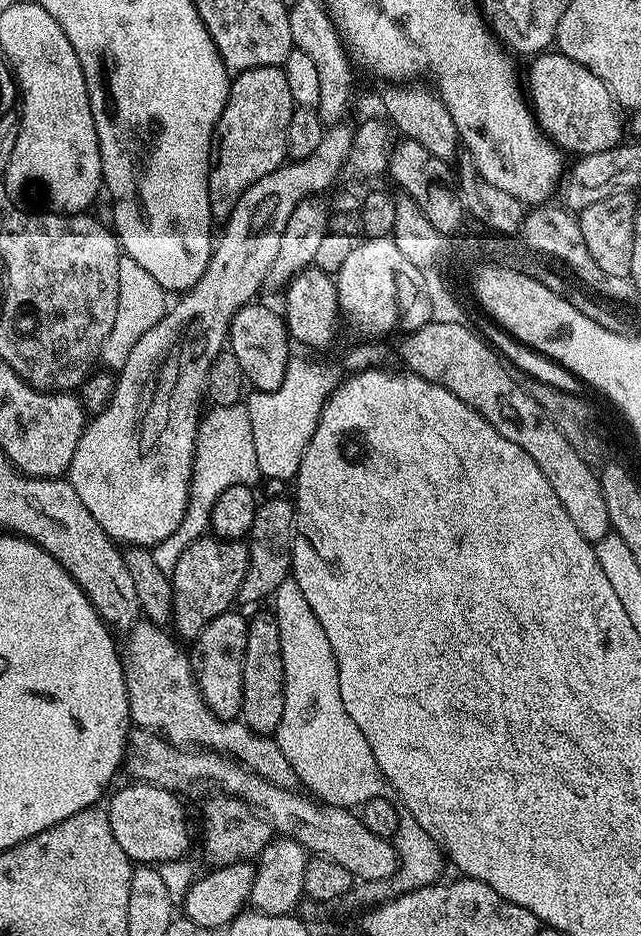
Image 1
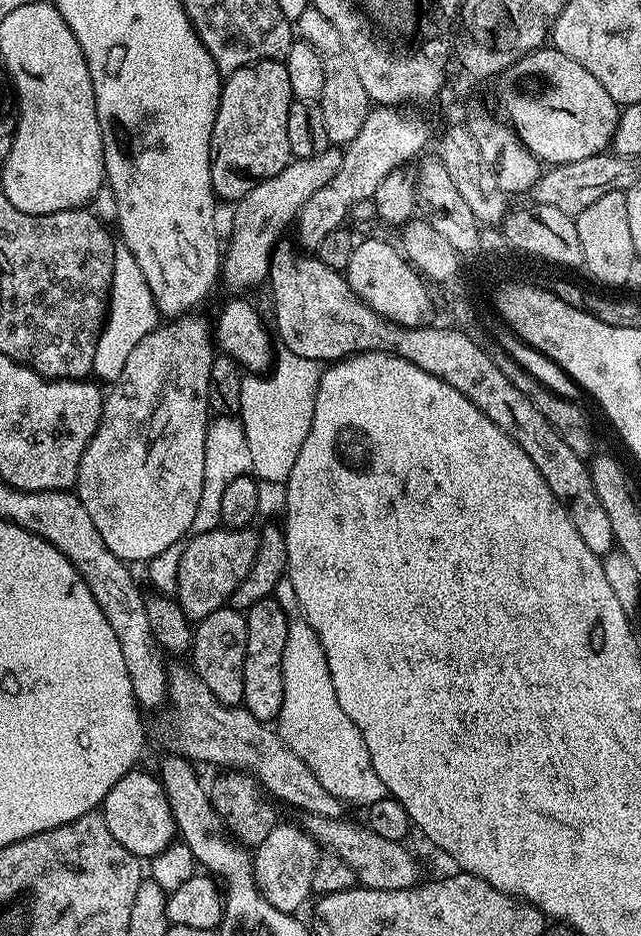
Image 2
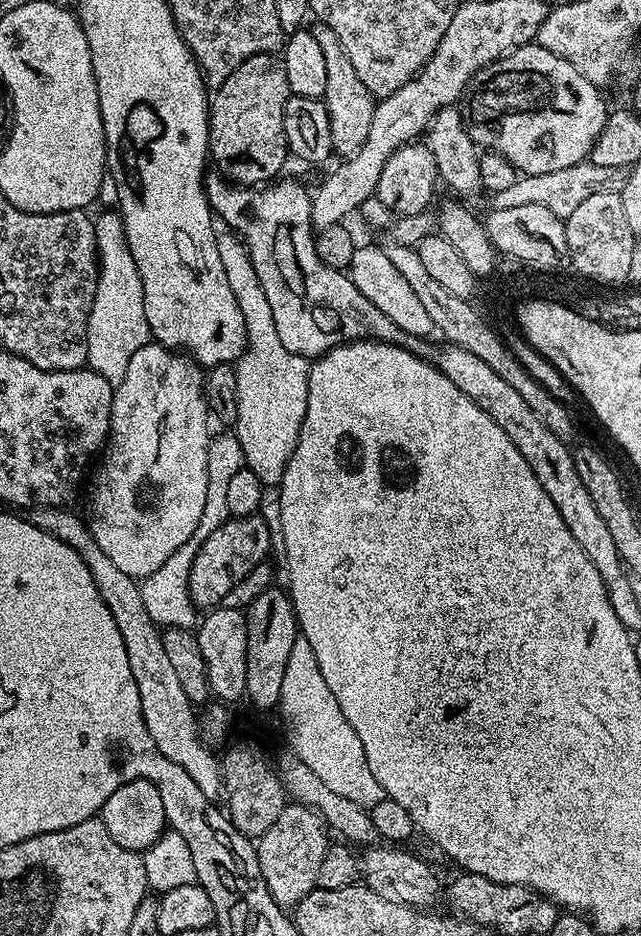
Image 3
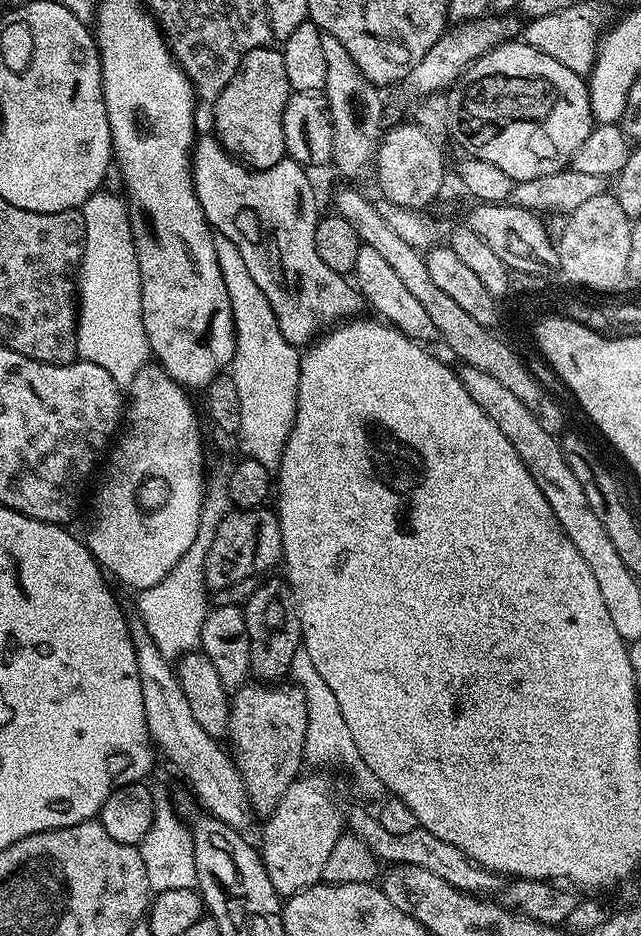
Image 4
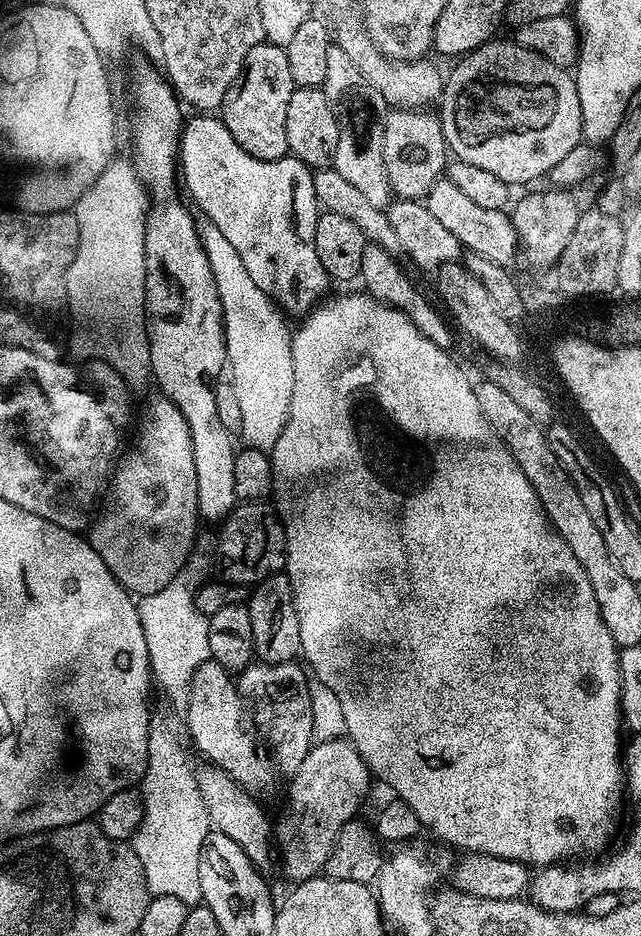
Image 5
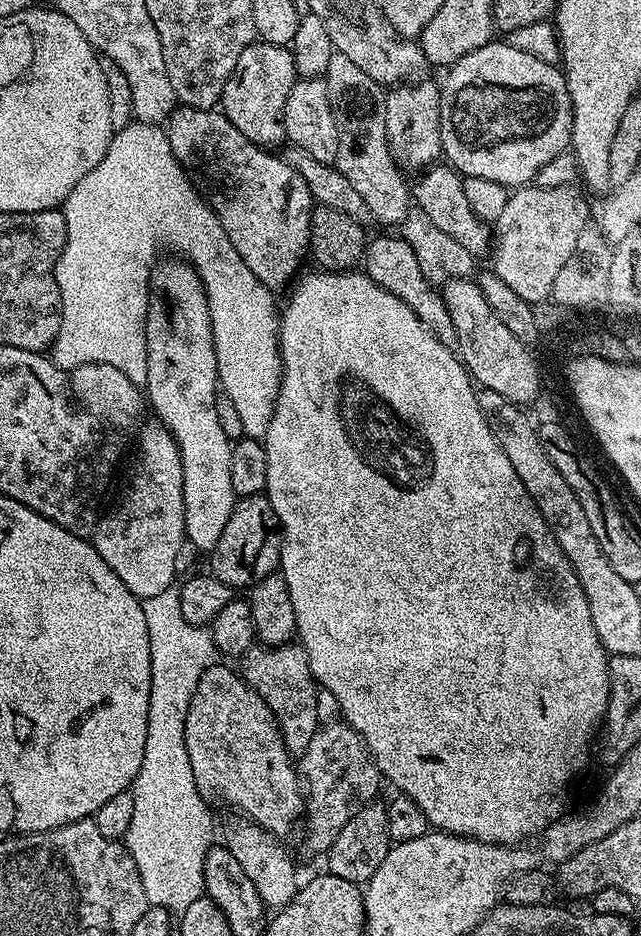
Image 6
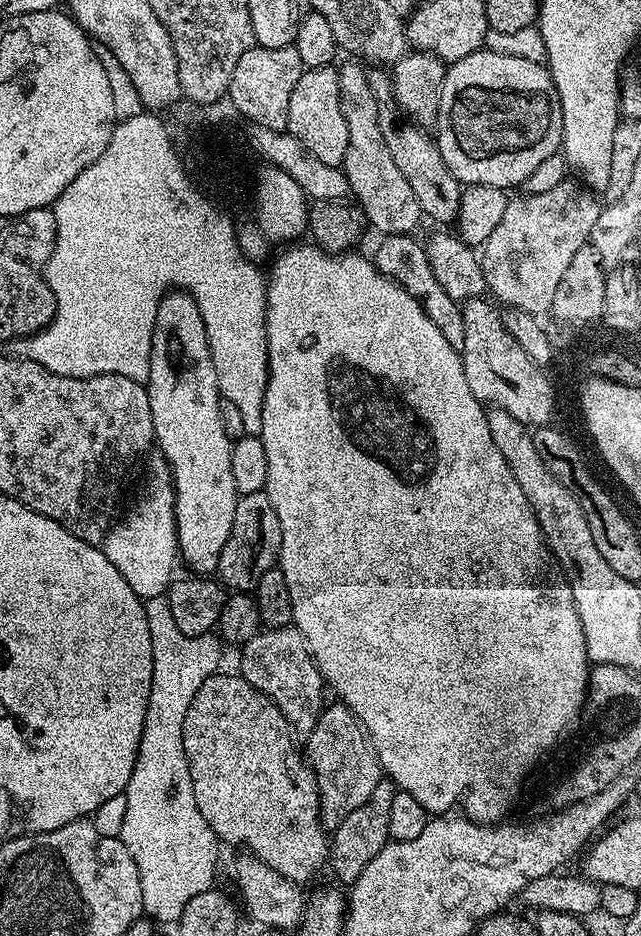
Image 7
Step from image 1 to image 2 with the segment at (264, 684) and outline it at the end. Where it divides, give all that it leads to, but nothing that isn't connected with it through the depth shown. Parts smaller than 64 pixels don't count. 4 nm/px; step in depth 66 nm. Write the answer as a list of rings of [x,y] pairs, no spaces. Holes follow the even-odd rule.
[[[275,595],[254,602],[246,613],[248,633],[246,634],[246,662],[244,663],[244,702],[243,708],[254,718],[265,722],[277,719],[282,710],[284,679],[282,678],[282,650],[286,650],[286,630],[289,613],[282,610]]]

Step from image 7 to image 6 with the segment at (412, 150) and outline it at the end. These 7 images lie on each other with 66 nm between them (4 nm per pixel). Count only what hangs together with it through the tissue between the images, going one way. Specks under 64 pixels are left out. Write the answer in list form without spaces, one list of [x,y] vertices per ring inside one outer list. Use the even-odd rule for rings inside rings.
[[[437,162],[433,164],[431,168],[421,171],[418,179],[420,179],[420,181],[414,184],[415,207],[426,214],[426,216],[430,218],[430,221],[434,222],[435,226],[438,226],[438,229],[442,230],[443,233],[450,234],[459,245],[464,246],[472,256],[475,258],[481,258],[481,256],[487,257],[494,244],[494,232],[485,221],[481,220],[480,215],[470,206],[470,202],[464,193],[464,181],[460,173],[447,163]]]

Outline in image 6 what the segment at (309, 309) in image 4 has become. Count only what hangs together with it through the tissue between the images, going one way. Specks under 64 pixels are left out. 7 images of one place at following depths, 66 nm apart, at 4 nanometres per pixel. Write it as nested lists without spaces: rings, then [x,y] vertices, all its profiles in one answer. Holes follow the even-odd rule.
[[[176,106],[166,121],[168,141],[173,154],[181,164],[191,165],[192,152],[204,160],[213,160],[218,171],[224,175],[224,184],[228,189],[220,201],[215,201],[216,213],[220,215],[222,230],[226,230],[226,238],[234,242],[234,250],[242,254],[242,262],[250,266],[254,278],[262,282],[267,288],[279,290],[293,283],[297,279],[299,256],[307,257],[310,249],[310,218],[314,201],[310,194],[310,186],[306,186],[306,178],[288,164],[287,159],[280,160],[271,151],[250,143],[248,139],[236,129],[224,116],[223,111],[207,108],[185,108]]]

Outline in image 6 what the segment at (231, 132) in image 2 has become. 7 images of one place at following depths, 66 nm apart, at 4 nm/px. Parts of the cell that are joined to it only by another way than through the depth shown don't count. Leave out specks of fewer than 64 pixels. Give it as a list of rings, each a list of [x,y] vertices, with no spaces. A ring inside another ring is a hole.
[[[257,39],[250,46],[246,46],[246,50],[242,50],[242,58],[238,58],[238,66],[234,66],[234,74],[226,82],[224,92],[220,96],[219,107],[250,143],[265,150],[275,149],[275,144],[283,145],[286,140],[286,98],[290,98],[290,90],[296,85],[297,79],[291,47],[268,44]]]

